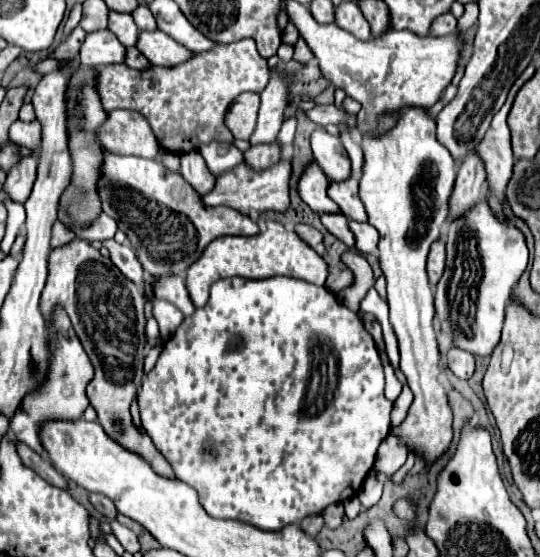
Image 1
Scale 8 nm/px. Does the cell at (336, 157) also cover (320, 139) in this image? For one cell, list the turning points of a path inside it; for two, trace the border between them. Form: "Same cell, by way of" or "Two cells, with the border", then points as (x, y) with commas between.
Same cell, by way of (328, 151)

